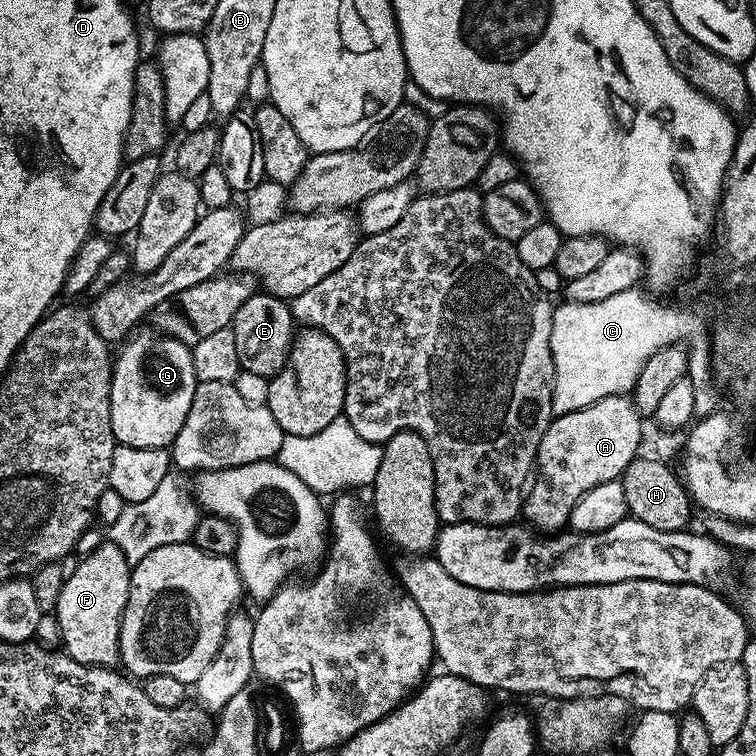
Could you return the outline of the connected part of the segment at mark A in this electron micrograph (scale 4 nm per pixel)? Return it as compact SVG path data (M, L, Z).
M627 395L607 396L582 410L556 416L548 425L546 434L542 434L542 442L538 446L534 475L531 477L530 487L524 497L523 519L533 529L544 534L555 534L561 531L569 523L574 506L578 505L579 500L588 491L623 477L626 466L630 466L630 462L635 460L641 451L640 439L644 436L644 428L640 423L642 423L640 411Z

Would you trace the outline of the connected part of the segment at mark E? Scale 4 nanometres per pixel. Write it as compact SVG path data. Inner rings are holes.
M263 290L257 291L234 314L231 330L234 342L238 346L238 358L241 369L250 374L262 374L266 377L276 376L288 360L294 339L294 317L291 307L281 297L273 296Z

